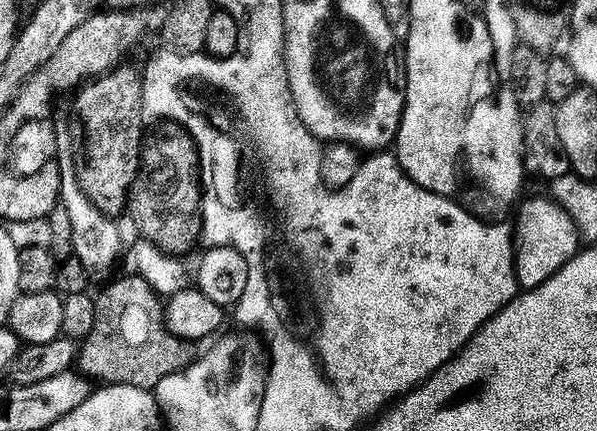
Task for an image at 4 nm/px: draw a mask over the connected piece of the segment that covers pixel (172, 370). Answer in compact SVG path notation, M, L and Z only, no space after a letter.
M140 276L119 278L116 282L109 283L100 294L97 294L95 311L97 312L97 320L93 324L93 332L81 346L82 373L92 379L101 378L101 382L105 384L154 388L159 385L162 378L177 374L196 361L196 347L183 338L178 338L169 333L160 296Z

